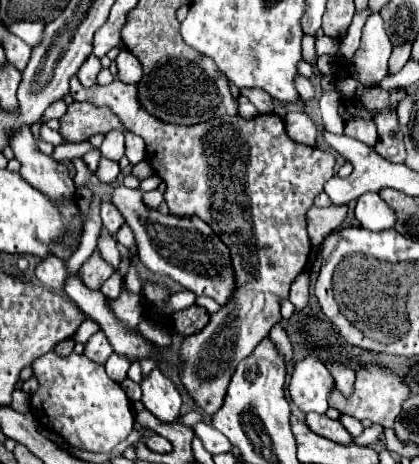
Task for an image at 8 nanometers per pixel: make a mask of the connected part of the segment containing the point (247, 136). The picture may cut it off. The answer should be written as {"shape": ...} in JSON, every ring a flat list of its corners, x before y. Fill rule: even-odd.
{"shape":[[74,76,70,80,70,94,74,100,90,100,96,106,110,106,112,112,124,122,124,126,146,142,146,160,154,172,166,182,164,200,174,216,198,216,204,220,220,240,230,248,234,268,234,296,230,304,224,304,210,322,196,334,188,336,182,344,182,382,194,402,208,414,216,414,226,396,226,388,240,360,244,360,258,342,268,336,270,328,282,320,280,304,288,298,294,278,306,268,310,254,310,238,306,232,306,210,314,198,324,190,324,184,334,176,334,154,320,148,294,142,286,130,284,120,278,114,258,114,250,120,242,116,220,116,194,126,166,124,150,116,140,100,136,84,124,84,118,78,108,84,84,88]]}

